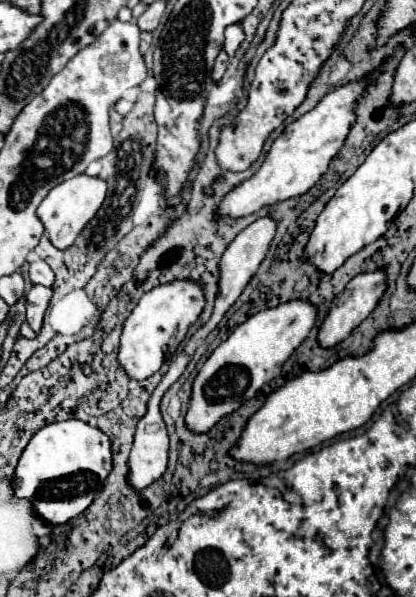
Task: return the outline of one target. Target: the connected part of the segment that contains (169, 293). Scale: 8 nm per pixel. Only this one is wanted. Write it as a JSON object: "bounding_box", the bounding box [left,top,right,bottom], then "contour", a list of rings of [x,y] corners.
{"bounding_box":[118,280,204,380],"contour":[[[172,280],[146,292],[124,322],[120,336],[118,362],[122,362],[126,374],[134,380],[142,380],[158,372],[162,364],[176,352],[178,344],[186,338],[188,328],[200,318],[204,306],[204,288],[196,280]]]}

